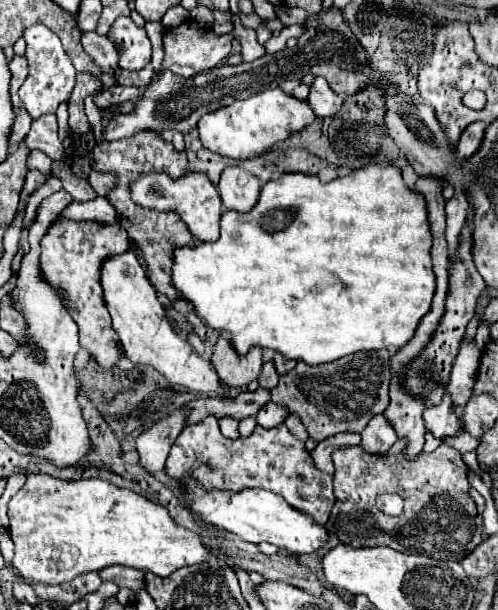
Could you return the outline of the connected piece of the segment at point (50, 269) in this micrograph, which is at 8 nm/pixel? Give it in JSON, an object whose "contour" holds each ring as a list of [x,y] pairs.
{"contour":[[[56,220],[48,234],[42,240],[42,256],[40,256],[40,266],[42,266],[42,274],[48,278],[48,282],[52,282],[52,286],[60,288],[60,294],[64,298],[64,304],[68,304],[68,310],[72,314],[72,318],[78,322],[80,328],[80,344],[84,348],[90,350],[92,358],[104,366],[104,368],[112,368],[120,356],[120,352],[116,350],[116,342],[118,336],[112,330],[110,324],[110,316],[108,310],[104,308],[102,302],[102,286],[100,286],[100,264],[104,258],[114,256],[118,252],[124,252],[130,248],[128,242],[128,234],[120,224],[98,224],[98,222],[74,222],[74,220]]]}

